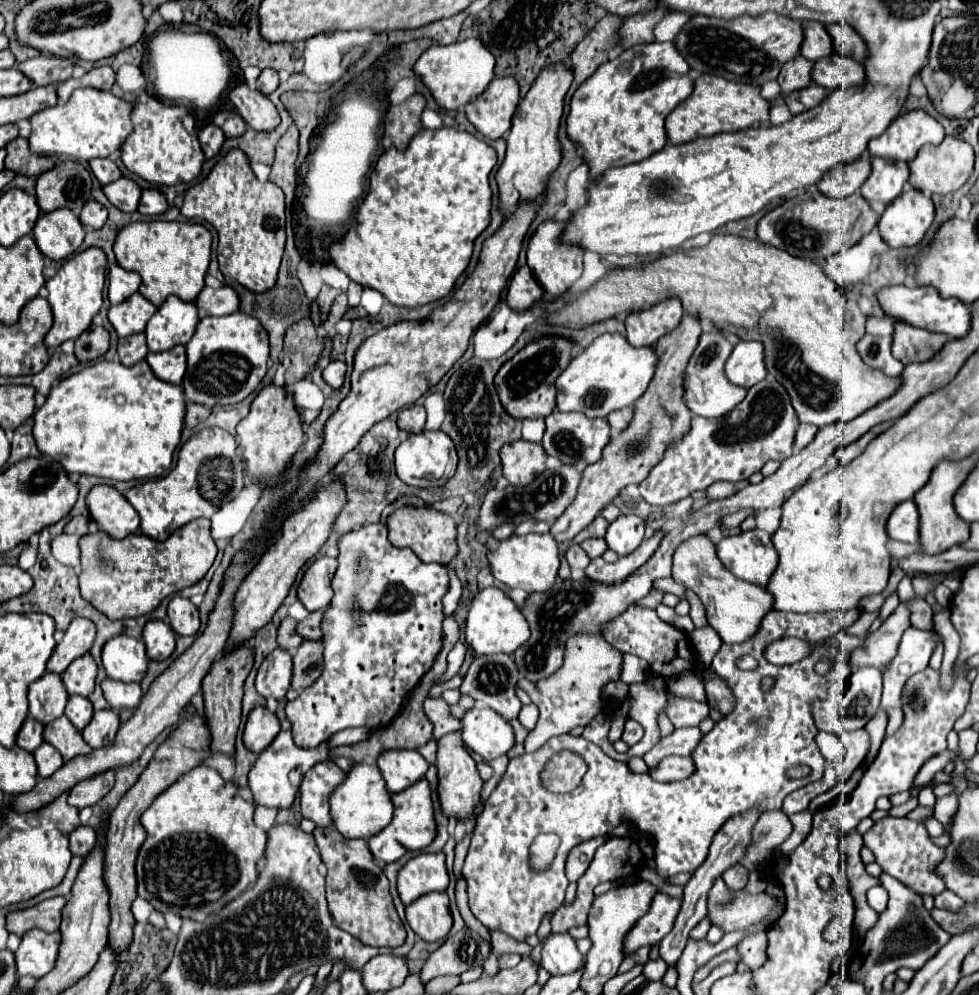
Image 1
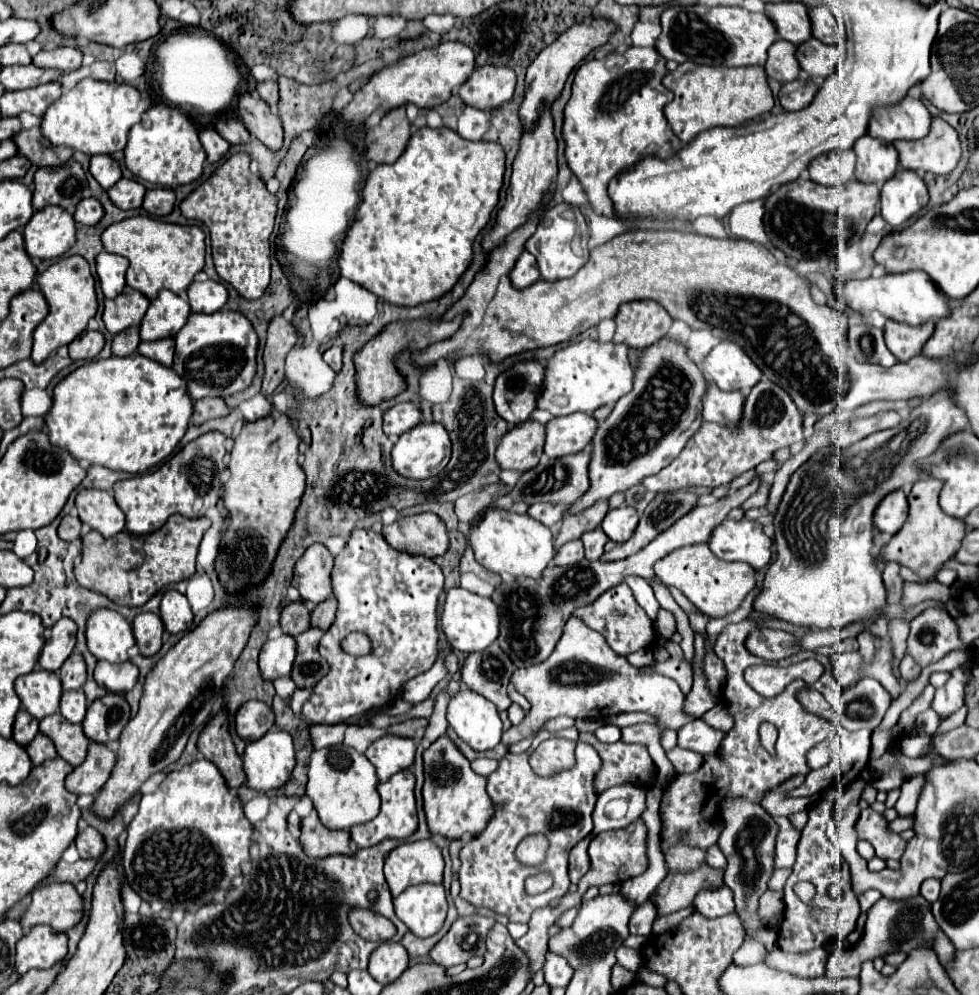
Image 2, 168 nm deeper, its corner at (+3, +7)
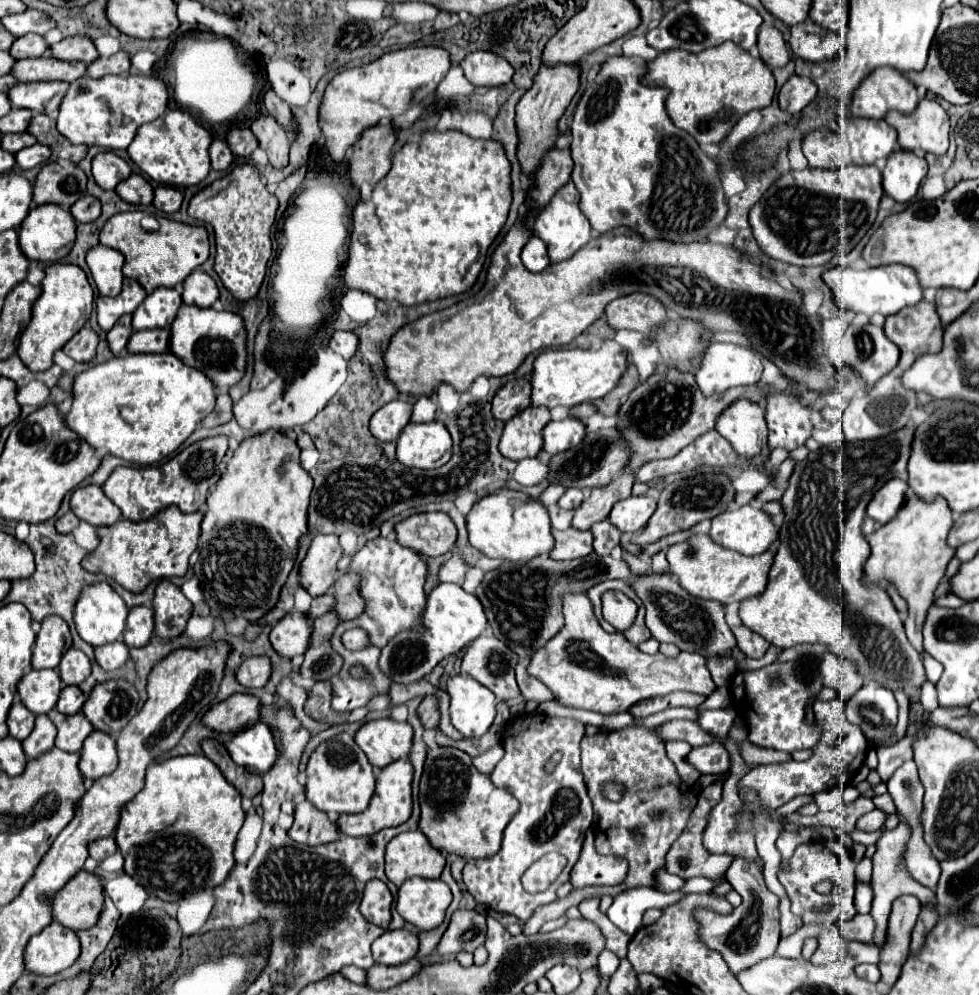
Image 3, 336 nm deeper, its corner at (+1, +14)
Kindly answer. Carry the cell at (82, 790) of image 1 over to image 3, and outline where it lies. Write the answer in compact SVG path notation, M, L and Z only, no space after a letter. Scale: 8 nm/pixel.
M94 730L88 740L84 740L84 748L80 752L80 772L84 778L102 778L104 774L110 774L118 766L116 756L116 742L114 736Z

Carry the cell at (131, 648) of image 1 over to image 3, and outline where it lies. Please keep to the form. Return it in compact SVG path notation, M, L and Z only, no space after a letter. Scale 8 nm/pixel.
M108 582L90 584L88 588L84 588L84 592L80 592L80 596L74 604L76 630L78 630L80 638L84 642L92 644L94 648L104 646L108 642L114 642L114 640L122 640L122 630L124 630L124 624L126 624L126 616L128 616L128 606L112 590L112 586Z

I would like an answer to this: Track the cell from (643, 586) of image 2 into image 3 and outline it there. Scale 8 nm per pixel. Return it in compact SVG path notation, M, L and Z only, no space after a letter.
M622 552L622 556L626 558L626 562L628 562L628 566L630 566L630 572L632 574L650 574L650 570L648 570L648 566L640 560L640 558L636 558L634 554L628 554L628 552Z

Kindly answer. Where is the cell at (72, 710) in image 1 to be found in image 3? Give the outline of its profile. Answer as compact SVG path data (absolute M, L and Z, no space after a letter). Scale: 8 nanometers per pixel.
M64 686L60 692L60 700L56 704L56 710L66 716L72 716L82 710L84 702L86 702L86 696L78 686Z

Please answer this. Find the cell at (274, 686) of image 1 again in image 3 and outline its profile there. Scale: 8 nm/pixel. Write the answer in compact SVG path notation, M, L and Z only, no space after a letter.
M304 612L286 614L270 632L270 642L278 654L294 658L304 654L312 636L310 620Z

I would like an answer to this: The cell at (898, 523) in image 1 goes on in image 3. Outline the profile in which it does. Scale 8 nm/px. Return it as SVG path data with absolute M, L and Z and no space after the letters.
M898 478L888 480L888 484L884 484L876 492L876 496L870 500L866 514L880 524L890 522L896 516L896 512L900 510L900 506L904 504L906 490L908 490L908 484L904 480L898 480Z

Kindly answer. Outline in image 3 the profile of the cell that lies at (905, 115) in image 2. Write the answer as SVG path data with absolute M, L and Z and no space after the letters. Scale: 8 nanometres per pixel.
M876 68L876 72L872 72L872 76L852 94L850 112L852 116L880 120L894 108L902 114L910 114L918 102L916 86L912 86L902 72L894 68Z

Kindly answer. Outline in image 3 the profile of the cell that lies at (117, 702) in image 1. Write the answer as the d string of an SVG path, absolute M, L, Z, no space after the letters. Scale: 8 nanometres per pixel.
M120 640L96 648L96 662L98 662L104 670L116 670L116 668L124 666L128 658L130 658L128 646L126 646L124 642L120 642Z

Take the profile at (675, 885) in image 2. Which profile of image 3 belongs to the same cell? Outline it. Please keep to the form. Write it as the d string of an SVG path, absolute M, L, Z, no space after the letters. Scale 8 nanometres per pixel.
M716 782L716 784L712 784L712 786L708 786L708 788L704 788L704 790L700 792L698 806L692 810L690 820L688 820L688 824L686 824L682 836L670 846L670 850L668 850L668 854L666 854L666 870L668 870L668 872L672 872L672 874L676 874L676 876L680 876L680 878L684 878L684 880L688 880L690 876L720 878L722 874L726 874L726 870L728 870L728 866L732 864L734 856L728 856L728 854L722 854L722 856L720 856L720 854L710 854L710 852L702 846L702 832L704 832L704 828L706 828L706 824L708 824L708 814L710 814L710 810L720 802L720 798L722 798L722 782Z

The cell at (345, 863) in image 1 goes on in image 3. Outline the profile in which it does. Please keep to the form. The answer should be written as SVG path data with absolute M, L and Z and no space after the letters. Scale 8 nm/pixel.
M306 800L296 806L294 824L288 830L288 836L294 842L306 846L318 846L318 844L334 842L338 838L338 826L324 812L320 812Z

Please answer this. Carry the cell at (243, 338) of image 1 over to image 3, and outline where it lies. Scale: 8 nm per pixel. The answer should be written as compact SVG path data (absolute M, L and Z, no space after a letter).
M180 306L176 320L170 326L170 350L188 366L204 372L216 386L234 386L246 372L246 330L244 322L234 312L218 312L214 308Z

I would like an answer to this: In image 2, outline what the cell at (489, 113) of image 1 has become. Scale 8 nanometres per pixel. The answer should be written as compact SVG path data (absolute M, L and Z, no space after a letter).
M484 65L470 75L470 79L458 89L460 99L474 109L498 109L512 99L516 85L516 73L510 67Z

